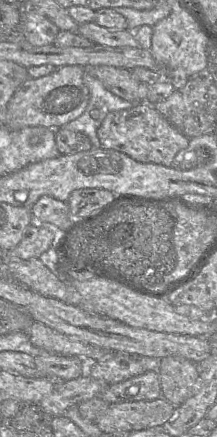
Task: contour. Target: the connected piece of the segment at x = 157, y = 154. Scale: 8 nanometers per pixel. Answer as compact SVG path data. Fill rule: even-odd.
M134 103L129 109L109 112L97 134L101 148L122 152L138 162L164 166L171 166L176 154L190 141L148 103Z

